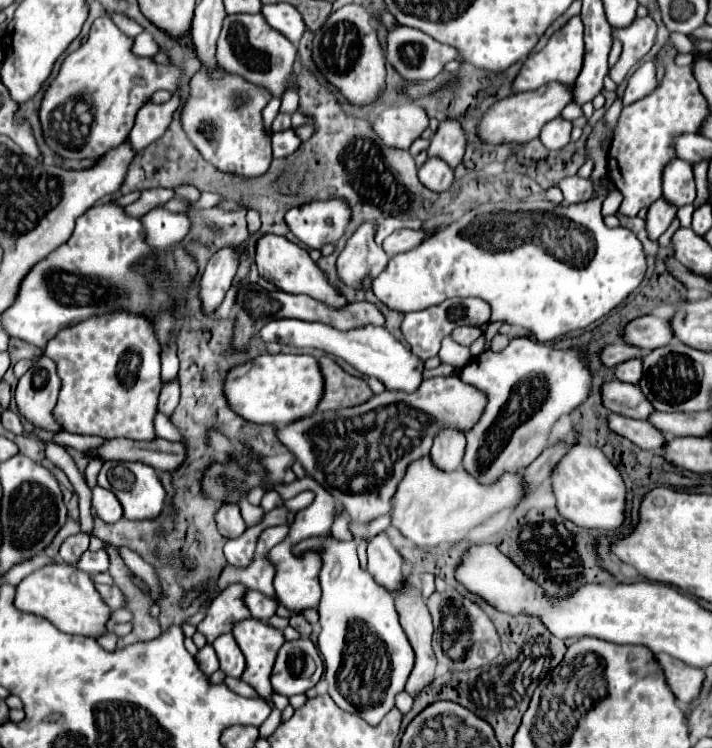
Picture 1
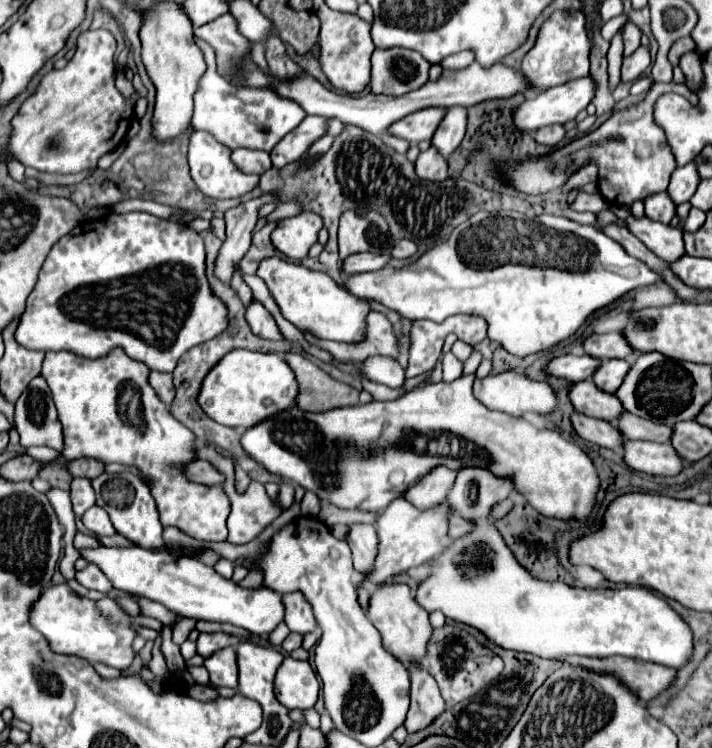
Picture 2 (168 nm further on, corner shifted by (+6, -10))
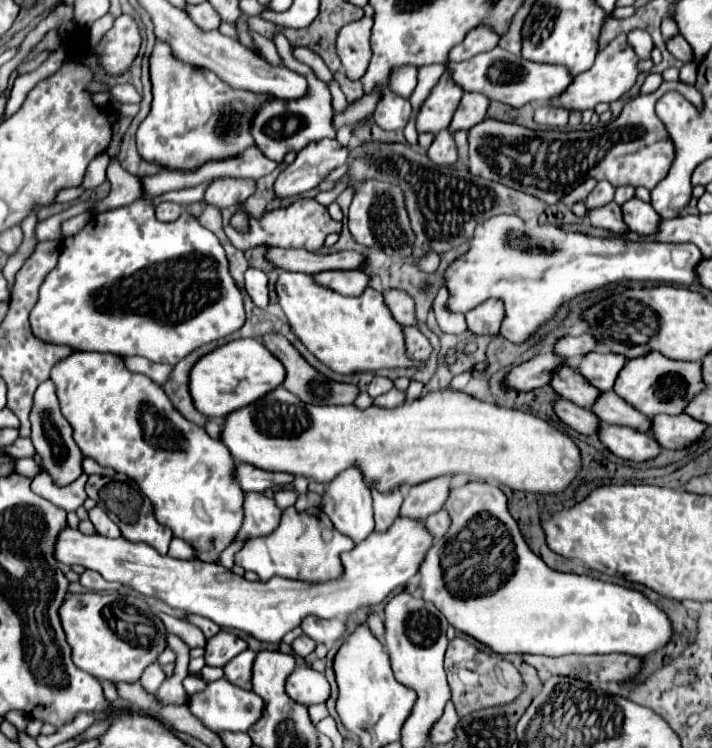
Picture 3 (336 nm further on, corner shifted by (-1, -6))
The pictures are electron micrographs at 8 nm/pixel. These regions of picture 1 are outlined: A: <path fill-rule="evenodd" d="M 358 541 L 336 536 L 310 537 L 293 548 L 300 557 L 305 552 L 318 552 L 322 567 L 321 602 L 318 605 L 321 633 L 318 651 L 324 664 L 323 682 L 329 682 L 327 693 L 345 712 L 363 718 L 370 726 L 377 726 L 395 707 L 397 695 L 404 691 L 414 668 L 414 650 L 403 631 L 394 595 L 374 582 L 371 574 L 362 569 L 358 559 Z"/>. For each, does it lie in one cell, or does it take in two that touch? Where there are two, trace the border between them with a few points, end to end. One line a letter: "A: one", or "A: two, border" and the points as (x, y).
A: one

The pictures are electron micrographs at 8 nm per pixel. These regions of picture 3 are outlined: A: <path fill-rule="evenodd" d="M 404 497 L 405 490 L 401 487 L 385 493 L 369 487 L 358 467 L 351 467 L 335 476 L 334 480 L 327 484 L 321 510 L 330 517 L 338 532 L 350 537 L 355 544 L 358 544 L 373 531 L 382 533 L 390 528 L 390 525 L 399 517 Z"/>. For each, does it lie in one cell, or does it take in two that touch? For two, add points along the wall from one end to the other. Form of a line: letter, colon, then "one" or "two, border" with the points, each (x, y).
A: two, border (371, 487), (372, 509), (374, 530)

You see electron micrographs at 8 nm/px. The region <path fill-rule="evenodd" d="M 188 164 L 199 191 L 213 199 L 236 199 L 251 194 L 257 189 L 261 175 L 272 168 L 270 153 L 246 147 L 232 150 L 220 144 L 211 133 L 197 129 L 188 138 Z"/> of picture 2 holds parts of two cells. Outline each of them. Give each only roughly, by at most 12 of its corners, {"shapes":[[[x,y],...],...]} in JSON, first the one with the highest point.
{"shapes":[[[204,130],[188,138],[199,191],[213,199],[251,194],[261,175],[246,174],[233,150]],[[253,148],[233,150],[231,158],[246,174],[272,168],[270,153]]]}

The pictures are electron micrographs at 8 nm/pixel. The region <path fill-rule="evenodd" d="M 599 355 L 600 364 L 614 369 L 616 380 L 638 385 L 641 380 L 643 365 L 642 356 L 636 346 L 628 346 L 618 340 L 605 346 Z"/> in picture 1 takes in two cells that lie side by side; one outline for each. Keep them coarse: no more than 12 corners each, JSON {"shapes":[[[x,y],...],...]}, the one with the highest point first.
{"shapes":[[[618,340],[605,346],[600,364],[616,368],[617,364],[640,357],[636,346]],[[642,356],[617,364],[616,380],[638,385]]]}

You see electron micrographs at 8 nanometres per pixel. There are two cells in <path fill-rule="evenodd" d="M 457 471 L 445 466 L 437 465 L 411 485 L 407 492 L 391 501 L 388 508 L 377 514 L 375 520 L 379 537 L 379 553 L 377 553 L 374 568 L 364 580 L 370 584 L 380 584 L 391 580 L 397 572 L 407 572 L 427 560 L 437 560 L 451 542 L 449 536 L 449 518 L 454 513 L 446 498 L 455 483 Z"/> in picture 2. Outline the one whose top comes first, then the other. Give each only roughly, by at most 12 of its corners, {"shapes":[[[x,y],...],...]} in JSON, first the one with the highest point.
{"shapes":[[[437,465],[405,492],[427,509],[446,501],[457,471]],[[395,498],[377,514],[379,553],[364,580],[391,580],[451,542],[447,501]]]}

